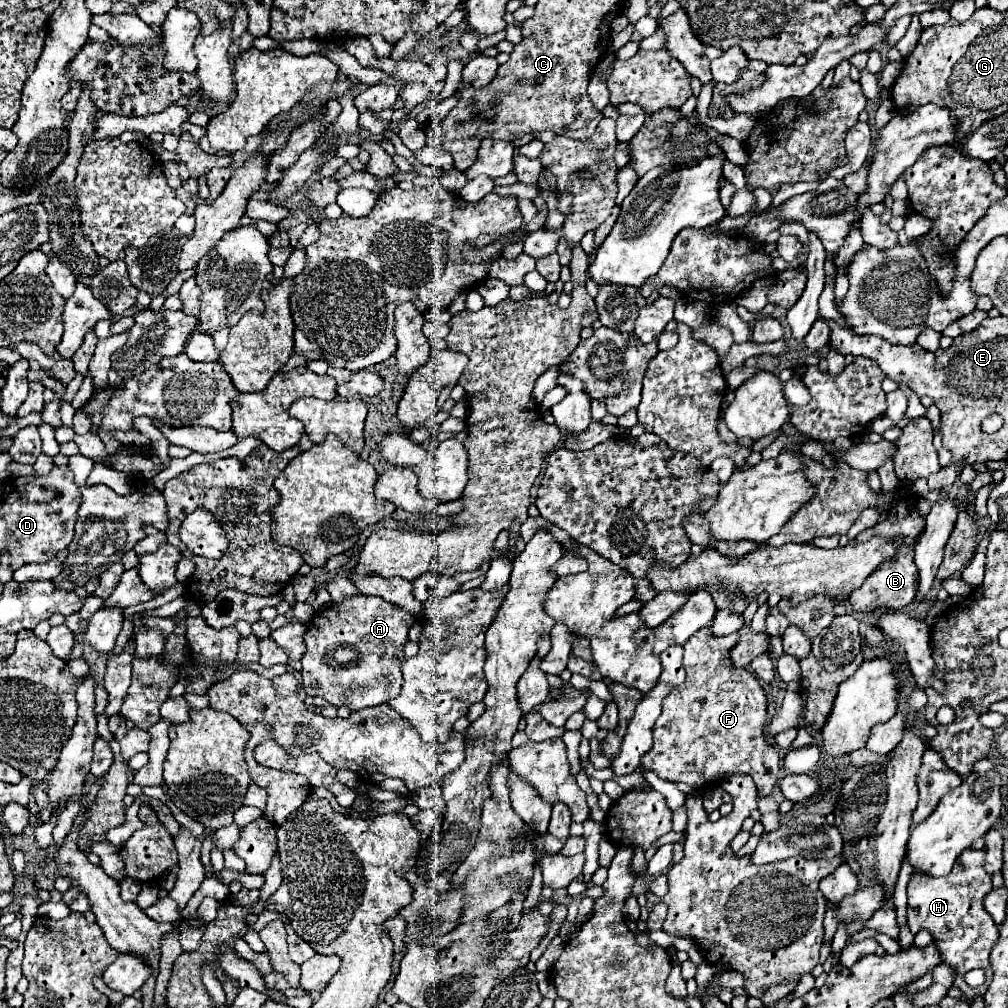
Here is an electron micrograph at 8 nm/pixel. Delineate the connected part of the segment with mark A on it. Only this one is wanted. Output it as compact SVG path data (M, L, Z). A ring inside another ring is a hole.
M350 597L342 603L332 603L314 615L314 619L306 625L306 653L302 657L302 685L308 697L322 697L334 707L346 705L350 711L374 707L388 703L402 689L402 671L400 665L404 661L404 643L408 641L408 629L414 623L414 617L400 609L394 603L388 603L380 597Z

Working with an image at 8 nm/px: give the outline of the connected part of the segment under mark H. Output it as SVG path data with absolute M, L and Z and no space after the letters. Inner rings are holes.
M966 849L956 859L956 865L948 877L920 877L912 875L908 883L908 927L912 933L928 929L934 941L940 945L942 963L956 969L954 987L958 987L966 997L984 995L992 981L990 969L990 949L998 941L998 925L992 921L990 913L984 909L984 897L992 891L992 877L984 869L984 851ZM970 969L984 969L986 981L980 987L970 987L964 975Z

